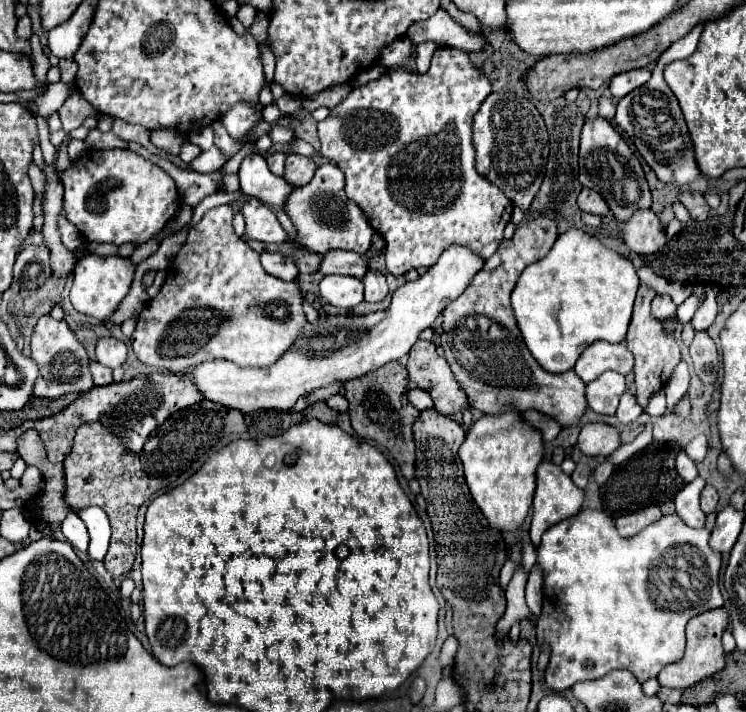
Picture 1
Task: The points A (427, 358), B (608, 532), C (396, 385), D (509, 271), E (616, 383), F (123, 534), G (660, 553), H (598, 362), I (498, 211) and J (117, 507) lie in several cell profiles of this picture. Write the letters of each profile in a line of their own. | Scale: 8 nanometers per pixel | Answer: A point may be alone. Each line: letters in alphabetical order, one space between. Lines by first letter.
A
B G
C
D
E
F J
H
I

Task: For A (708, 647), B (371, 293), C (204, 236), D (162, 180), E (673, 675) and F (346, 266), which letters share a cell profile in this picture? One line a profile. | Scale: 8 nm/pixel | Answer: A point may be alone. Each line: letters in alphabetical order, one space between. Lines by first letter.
A E
B
C
D
F

